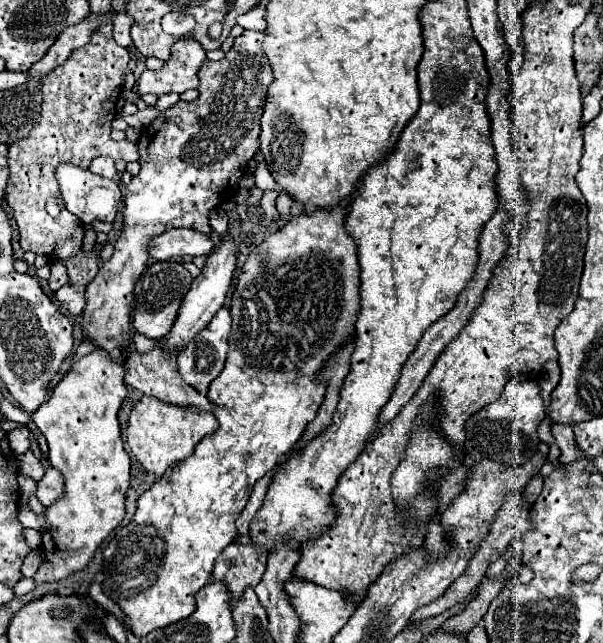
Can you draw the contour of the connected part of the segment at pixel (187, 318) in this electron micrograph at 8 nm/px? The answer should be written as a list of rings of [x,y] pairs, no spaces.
[[[231,232],[223,234],[219,248],[207,256],[201,274],[193,280],[189,292],[185,294],[183,304],[181,304],[181,310],[179,310],[179,316],[175,320],[175,328],[171,328],[171,332],[161,340],[163,350],[173,350],[173,348],[181,350],[181,346],[187,344],[187,340],[193,340],[193,336],[197,332],[201,332],[209,324],[207,320],[211,320],[215,316],[215,312],[225,304],[227,292],[231,288],[233,272],[237,268],[237,256],[239,256],[239,250],[237,250],[237,244],[235,244],[233,234]]]

